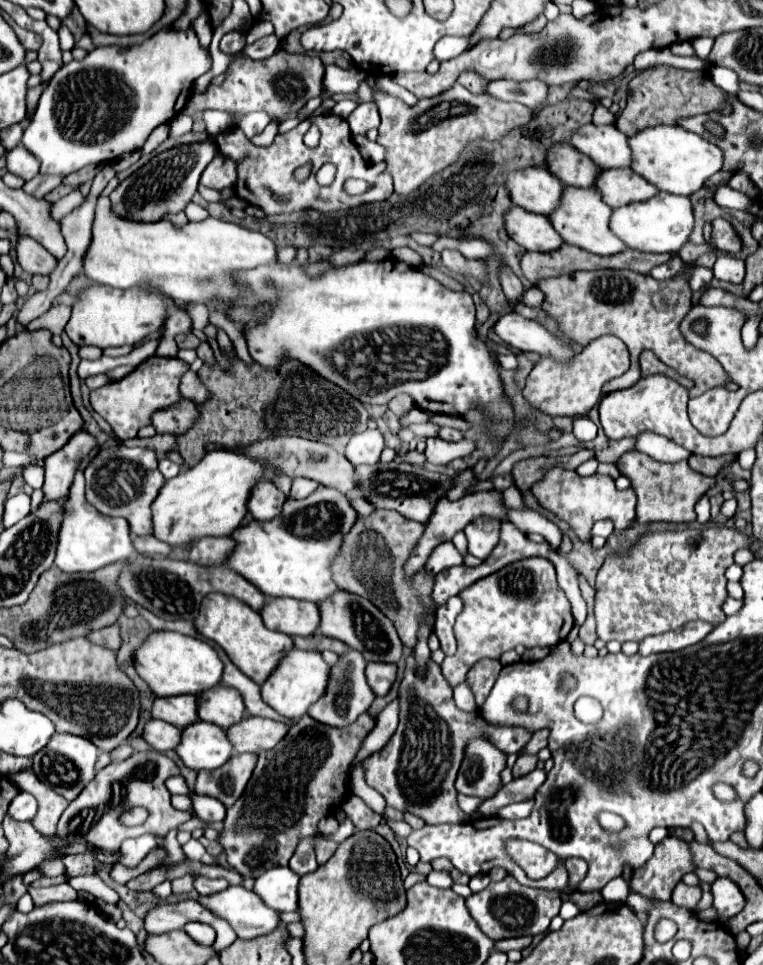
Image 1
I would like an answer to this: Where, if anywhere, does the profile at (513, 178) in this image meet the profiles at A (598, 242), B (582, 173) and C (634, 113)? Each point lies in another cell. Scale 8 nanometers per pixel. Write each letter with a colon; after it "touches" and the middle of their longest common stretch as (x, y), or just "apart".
A: touches (559, 204)
B: touches (555, 176)
C: apart

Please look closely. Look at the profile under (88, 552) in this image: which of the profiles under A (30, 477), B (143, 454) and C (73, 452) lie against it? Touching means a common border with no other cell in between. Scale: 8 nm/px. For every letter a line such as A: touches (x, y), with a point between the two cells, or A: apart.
A: apart
B: touches (100, 511)
C: touches (71, 484)

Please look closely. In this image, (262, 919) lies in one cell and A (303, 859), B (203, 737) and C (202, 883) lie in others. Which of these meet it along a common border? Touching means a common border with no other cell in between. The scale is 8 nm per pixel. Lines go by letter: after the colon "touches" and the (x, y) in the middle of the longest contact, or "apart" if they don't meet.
A: apart
B: apart
C: touches (215, 892)

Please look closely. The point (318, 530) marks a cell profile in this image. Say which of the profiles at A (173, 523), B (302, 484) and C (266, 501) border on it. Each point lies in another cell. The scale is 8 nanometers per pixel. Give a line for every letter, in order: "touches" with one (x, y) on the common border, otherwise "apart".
A: touches (234, 530)
B: touches (306, 495)
C: touches (273, 518)

